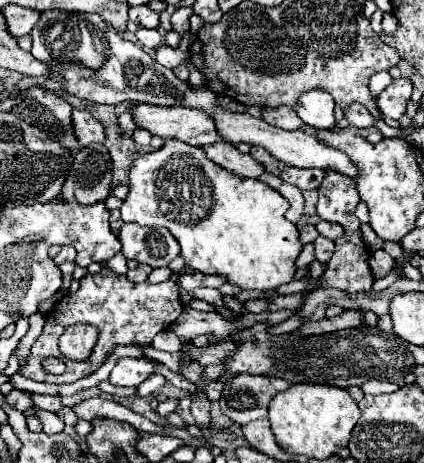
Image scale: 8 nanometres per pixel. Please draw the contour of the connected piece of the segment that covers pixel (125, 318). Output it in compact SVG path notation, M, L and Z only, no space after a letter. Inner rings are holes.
M102 268L100 274L84 276L80 280L78 292L66 294L64 298L58 300L56 310L46 316L42 336L35 341L26 362L20 366L20 374L36 382L52 382L52 384L76 382L98 370L116 344L132 344L132 342L150 344L158 332L166 330L182 314L182 310L184 306L180 304L180 288L176 286L174 280L166 280L160 284L152 284L152 282L134 284L126 276ZM78 322L96 326L100 330L100 342L96 342L94 352L90 354L88 360L66 360L66 356L58 350L58 338L64 332L64 328ZM50 356L66 360L66 372L62 376L48 376L44 372L42 360Z

